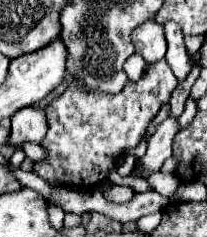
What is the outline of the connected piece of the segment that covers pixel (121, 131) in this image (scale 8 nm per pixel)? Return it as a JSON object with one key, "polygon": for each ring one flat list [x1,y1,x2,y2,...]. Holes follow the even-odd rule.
{"polygon":[[161,59,161,63,147,65,143,77,137,83,127,81,125,89,115,97,91,93,81,85,71,83,71,87,45,109,49,129,43,137,43,147,47,147,49,157,45,159,45,163,35,163,33,171,39,177,45,177,49,183,59,181,61,185,75,185,79,189,93,189,105,183,107,167,117,165,113,161,121,155,123,147,139,145,161,103,169,101,175,85,177,77,173,75,165,59],[85,147,95,147,91,153,87,151,87,159,91,159,87,161,87,165]]}

